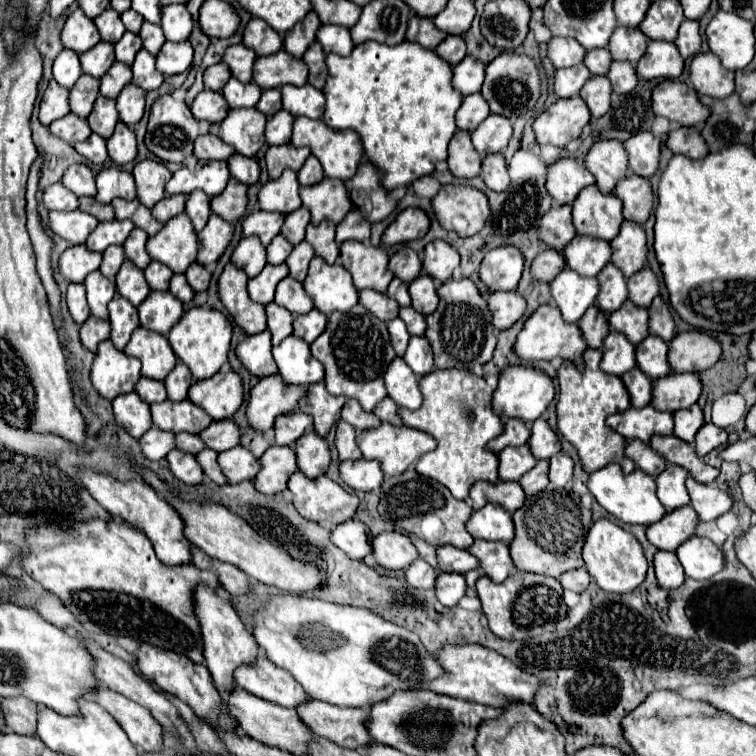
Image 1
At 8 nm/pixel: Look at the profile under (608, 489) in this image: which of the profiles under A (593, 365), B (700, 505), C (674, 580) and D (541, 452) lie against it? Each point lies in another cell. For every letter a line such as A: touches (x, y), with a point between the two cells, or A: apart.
A: touches (618, 464)
B: apart
C: apart
D: apart

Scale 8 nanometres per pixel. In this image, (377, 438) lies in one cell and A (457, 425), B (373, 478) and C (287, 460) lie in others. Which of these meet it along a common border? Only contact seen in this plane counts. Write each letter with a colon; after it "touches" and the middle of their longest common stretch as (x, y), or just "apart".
A: touches (428, 434)
B: touches (378, 462)
C: apart

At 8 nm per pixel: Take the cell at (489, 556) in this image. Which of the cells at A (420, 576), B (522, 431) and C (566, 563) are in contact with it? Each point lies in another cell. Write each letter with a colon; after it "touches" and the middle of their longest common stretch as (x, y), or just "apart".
A: apart
B: apart
C: touches (511, 556)

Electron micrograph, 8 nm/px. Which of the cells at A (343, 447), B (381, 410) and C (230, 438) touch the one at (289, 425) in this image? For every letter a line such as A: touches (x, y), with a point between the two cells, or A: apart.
A: apart
B: apart
C: apart

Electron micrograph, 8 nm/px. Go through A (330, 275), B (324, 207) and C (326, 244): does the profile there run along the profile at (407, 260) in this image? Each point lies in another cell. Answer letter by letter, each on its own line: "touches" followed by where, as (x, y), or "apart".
A: apart
B: apart
C: apart

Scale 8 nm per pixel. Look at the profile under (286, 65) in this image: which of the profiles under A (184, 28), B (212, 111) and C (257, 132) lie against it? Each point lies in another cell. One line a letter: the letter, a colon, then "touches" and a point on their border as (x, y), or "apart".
A: apart
B: apart
C: apart

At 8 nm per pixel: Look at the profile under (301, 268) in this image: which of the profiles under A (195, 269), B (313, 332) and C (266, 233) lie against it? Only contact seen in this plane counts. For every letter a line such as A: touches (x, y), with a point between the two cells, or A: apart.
A: apart
B: apart
C: apart

